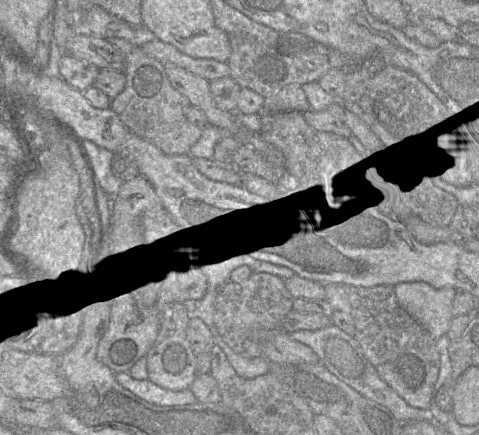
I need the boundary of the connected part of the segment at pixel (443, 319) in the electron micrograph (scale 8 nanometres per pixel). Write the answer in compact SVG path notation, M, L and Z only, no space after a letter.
M409 281L395 284L394 291L401 308L416 319L434 339L447 333L453 318L454 288L436 288L423 281Z

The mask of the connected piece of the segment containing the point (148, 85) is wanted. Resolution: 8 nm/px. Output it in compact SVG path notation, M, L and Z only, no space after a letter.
M113 38L109 41L125 56L123 72L126 76L124 89L112 99L110 108L133 133L149 140L166 154L189 153L201 137L203 128L193 125L186 119L184 113L190 105L189 100L172 86L164 64L148 56L141 46L133 45L125 39Z

